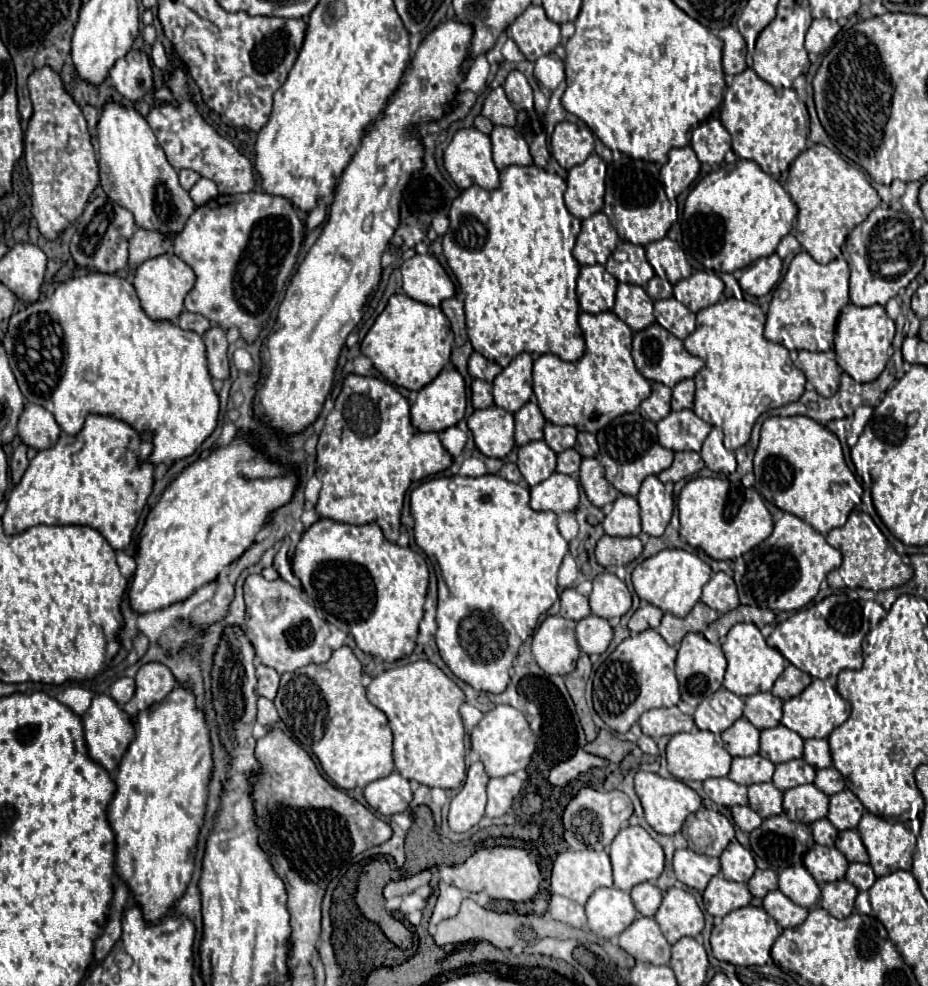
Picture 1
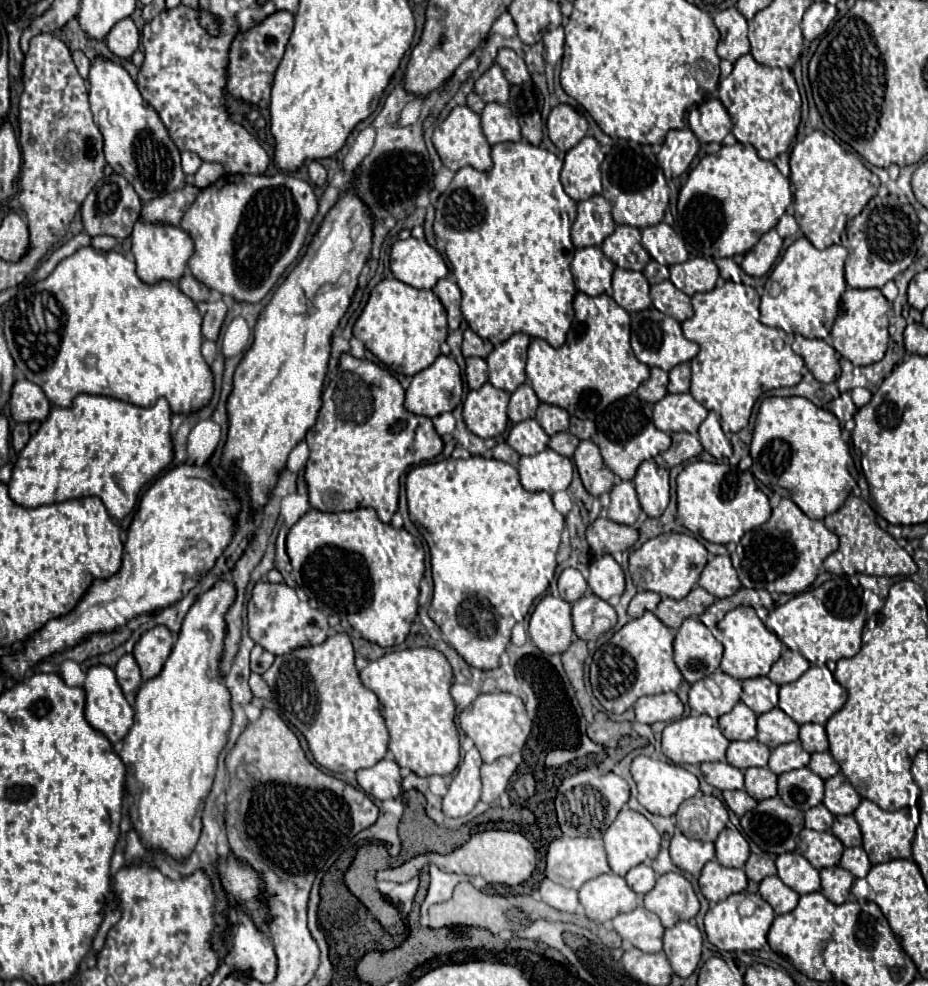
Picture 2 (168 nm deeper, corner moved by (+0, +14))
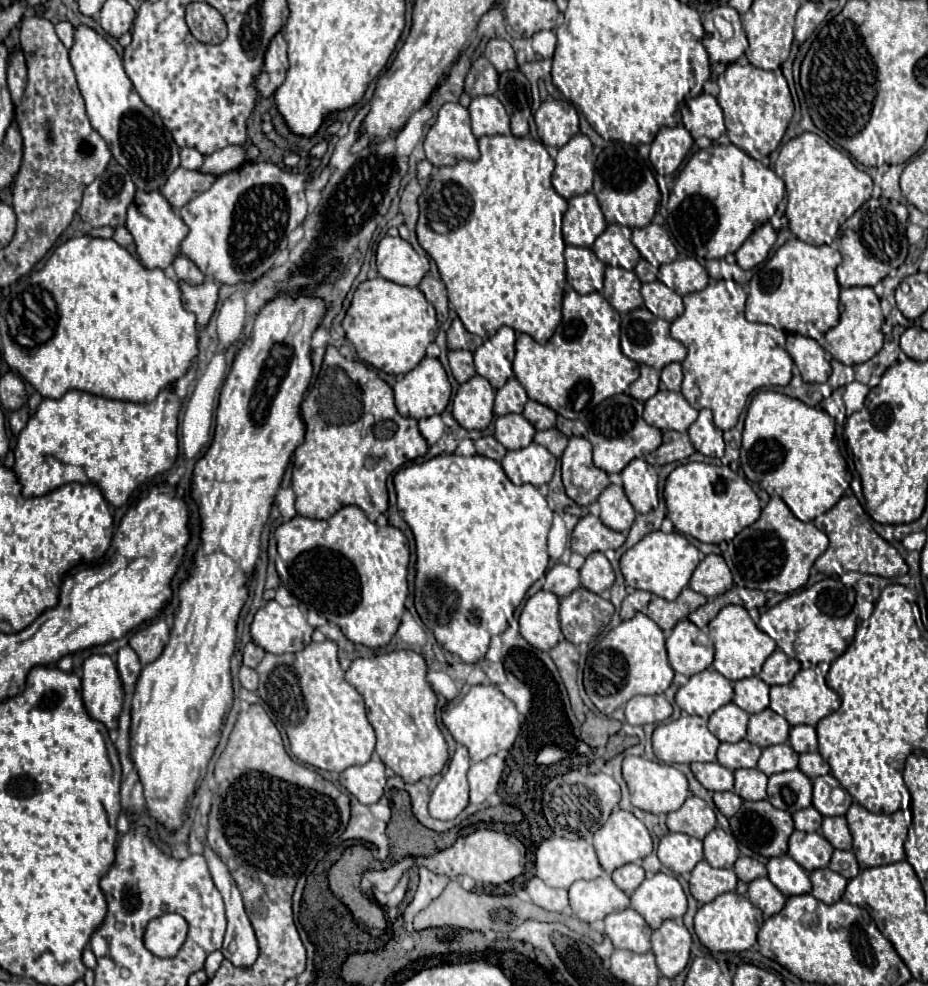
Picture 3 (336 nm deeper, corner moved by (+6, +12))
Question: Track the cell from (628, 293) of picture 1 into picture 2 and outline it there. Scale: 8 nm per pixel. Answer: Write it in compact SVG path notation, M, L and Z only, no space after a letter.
M617 268L613 272L613 300L627 312L639 312L651 306L649 282L641 272Z

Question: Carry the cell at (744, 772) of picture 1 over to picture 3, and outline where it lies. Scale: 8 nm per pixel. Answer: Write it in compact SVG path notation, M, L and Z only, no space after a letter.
M739 740L735 744L723 742L717 750L717 762L729 770L755 768L759 756L761 756L761 748L751 744L749 740Z

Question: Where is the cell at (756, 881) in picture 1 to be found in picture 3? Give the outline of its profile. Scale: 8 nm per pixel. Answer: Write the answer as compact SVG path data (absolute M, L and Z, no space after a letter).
M739 856L733 870L735 870L737 878L743 880L743 882L747 882L747 884L751 880L759 878L759 876L767 876L765 864L761 860L755 860L755 858L749 858L749 856Z

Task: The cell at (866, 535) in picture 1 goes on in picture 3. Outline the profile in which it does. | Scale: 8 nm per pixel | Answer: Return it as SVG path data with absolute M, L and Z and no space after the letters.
M843 496L839 504L835 504L829 512L817 516L813 524L823 530L829 538L829 548L817 558L815 568L825 576L843 576L843 572L855 570L861 574L875 574L883 578L897 578L907 574L907 564L901 554L889 546L871 526L869 516L861 508L855 496Z

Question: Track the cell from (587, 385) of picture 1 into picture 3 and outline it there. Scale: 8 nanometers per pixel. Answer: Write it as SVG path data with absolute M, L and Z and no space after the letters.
M567 290L563 296L563 320L545 346L527 334L517 336L513 372L531 400L553 408L563 418L575 420L581 410L625 392L637 380L639 364L621 352L619 312L599 292L581 296L575 290Z

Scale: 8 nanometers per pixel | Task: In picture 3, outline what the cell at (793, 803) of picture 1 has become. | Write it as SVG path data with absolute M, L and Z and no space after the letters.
M789 770L769 776L767 800L789 814L811 806L811 780L801 770Z

